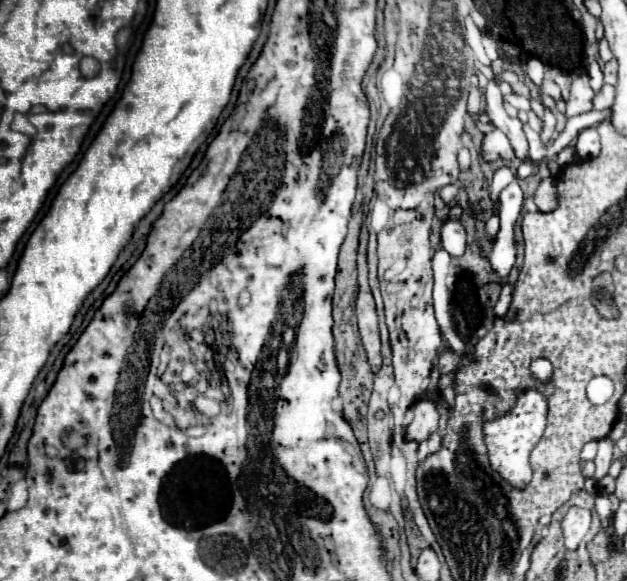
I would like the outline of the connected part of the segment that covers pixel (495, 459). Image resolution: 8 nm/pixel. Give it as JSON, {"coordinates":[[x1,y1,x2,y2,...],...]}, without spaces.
{"coordinates":[[522,388,522,390,518,390,514,408,510,412,496,416,494,420,488,420,484,424,484,440,486,440,490,464,514,488,524,488,532,480,530,452,534,450,536,442,540,442,540,438,546,430,546,416,548,416,546,394,542,394,534,388]]}

